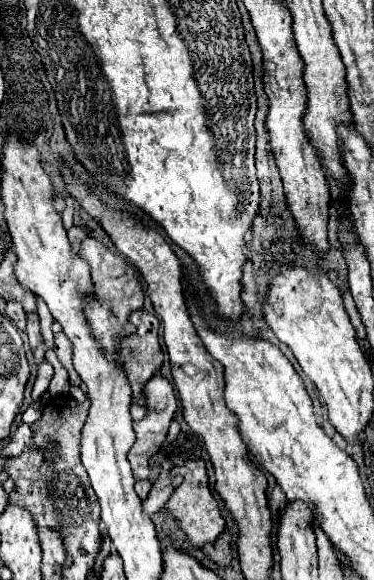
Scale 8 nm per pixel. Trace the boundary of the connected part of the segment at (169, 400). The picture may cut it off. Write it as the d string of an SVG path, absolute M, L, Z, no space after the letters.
M156 374L144 388L144 398L146 398L146 416L142 420L136 420L134 422L134 432L136 432L136 442L134 446L130 448L128 452L128 460L132 464L132 470L134 470L134 478L136 480L148 480L148 482L154 482L154 478L158 476L158 470L150 470L148 466L148 460L150 456L154 456L158 450L160 450L160 444L164 442L166 438L166 432L168 432L168 426L172 422L172 416L178 408L176 404L176 392L174 392L174 386L162 378L160 374Z

